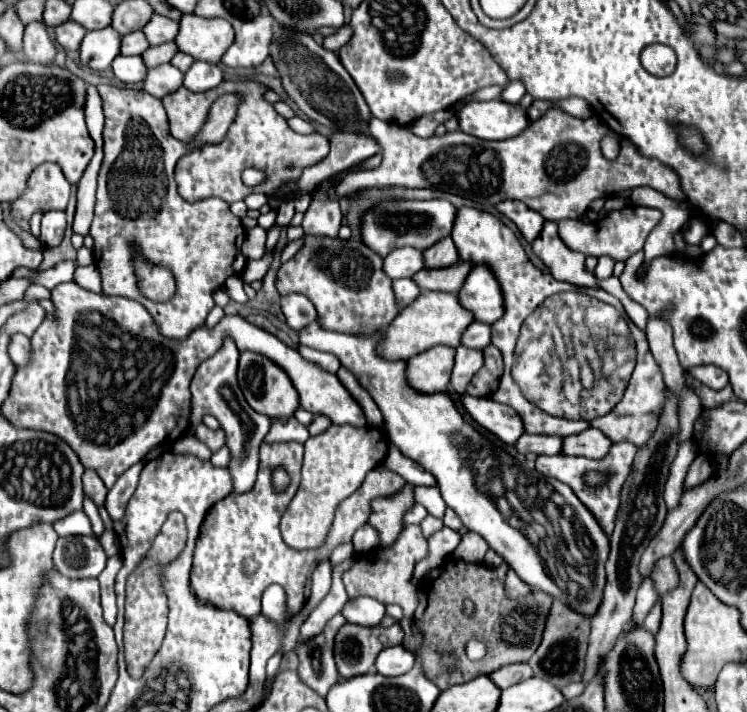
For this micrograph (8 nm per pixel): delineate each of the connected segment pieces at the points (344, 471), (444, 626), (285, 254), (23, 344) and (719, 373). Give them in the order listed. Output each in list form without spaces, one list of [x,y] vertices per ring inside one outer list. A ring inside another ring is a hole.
[[[331,426],[323,434],[311,436],[305,442],[305,458],[301,468],[301,484],[281,518],[281,534],[287,546],[295,550],[313,550],[323,546],[327,532],[331,528],[335,508],[341,500],[349,498],[365,480],[367,472],[381,464],[389,450],[389,438],[385,430],[377,426]],[[379,438],[381,438],[381,458],[379,458]]]
[[[447,560],[443,566],[431,570],[419,584],[419,606],[413,614],[413,622],[417,624],[417,628],[423,634],[423,670],[427,670],[427,678],[431,678],[431,682],[435,682],[441,690],[447,690],[453,684],[463,684],[469,682],[471,678],[483,676],[483,674],[491,674],[507,664],[513,662],[527,662],[535,650],[541,644],[541,636],[545,630],[545,622],[549,616],[549,608],[551,608],[551,596],[539,590],[529,592],[523,598],[507,598],[503,582],[505,582],[505,574],[507,574],[507,564],[501,564],[497,568],[485,566],[485,564],[465,564],[463,560]],[[469,598],[475,606],[475,612],[471,616],[467,616],[463,612],[463,600]],[[471,638],[479,638],[487,644],[487,656],[479,662],[473,662],[467,658],[465,654],[465,644]],[[441,656],[455,656],[459,660],[459,664],[455,666],[455,670],[443,670],[439,666],[439,658]]]
[[[299,239],[289,242],[280,253],[280,258],[285,263],[287,260],[291,259],[297,251],[304,245],[304,240]]]
[[[15,336],[11,340],[11,360],[15,366],[27,366],[31,360],[31,342],[25,336]]]
[[[699,366],[699,368],[695,368],[695,370],[689,370],[697,380],[701,380],[703,384],[707,384],[711,390],[721,390],[727,382],[729,382],[729,378],[727,378],[727,374],[723,372],[723,370],[719,370],[717,366]]]

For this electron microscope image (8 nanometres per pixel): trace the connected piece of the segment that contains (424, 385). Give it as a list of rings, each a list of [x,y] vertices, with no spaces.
[[[433,346],[431,350],[417,354],[407,364],[411,386],[415,386],[415,390],[427,392],[449,390],[453,360],[455,348],[451,346]]]

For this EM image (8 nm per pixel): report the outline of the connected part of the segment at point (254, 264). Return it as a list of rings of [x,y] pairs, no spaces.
[[[267,252],[263,258],[247,262],[247,266],[245,266],[243,274],[241,274],[241,279],[243,282],[250,284],[256,280],[263,280],[267,274],[267,270],[271,268],[271,262],[273,262],[273,254],[275,254],[275,252]]]

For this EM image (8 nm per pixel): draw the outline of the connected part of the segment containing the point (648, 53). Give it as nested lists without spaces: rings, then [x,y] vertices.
[[[653,44],[647,46],[640,55],[642,66],[650,74],[657,77],[671,75],[677,64],[675,52],[669,46]]]

